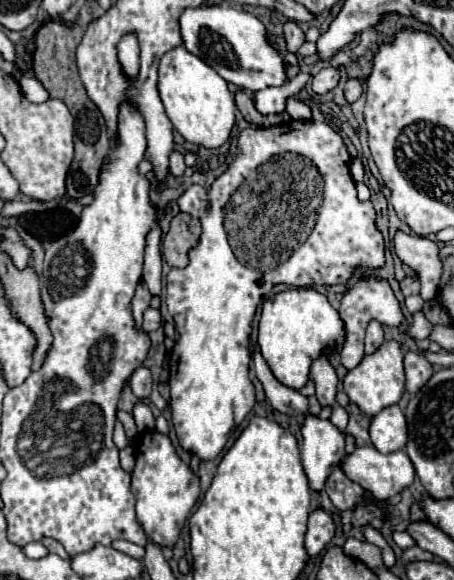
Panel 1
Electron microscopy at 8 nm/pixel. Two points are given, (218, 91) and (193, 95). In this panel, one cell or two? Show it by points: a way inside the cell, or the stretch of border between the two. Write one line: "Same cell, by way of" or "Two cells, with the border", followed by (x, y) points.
Same cell, by way of (210, 87)

